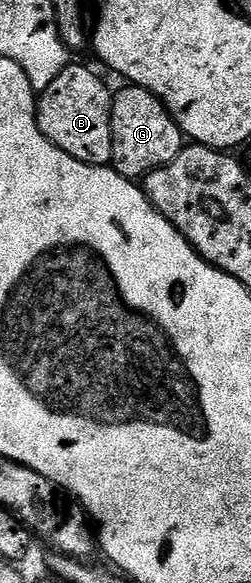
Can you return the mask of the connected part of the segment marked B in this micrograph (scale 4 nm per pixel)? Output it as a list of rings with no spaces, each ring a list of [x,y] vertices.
[[[69,62],[54,82],[39,92],[36,101],[36,124],[44,136],[58,149],[70,153],[83,163],[106,167],[112,161],[112,97],[113,92],[88,67]]]

